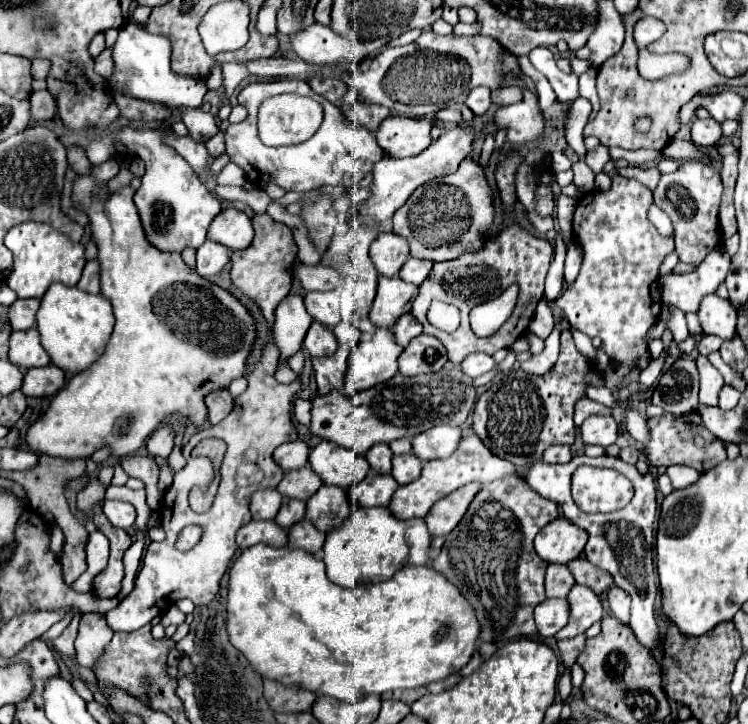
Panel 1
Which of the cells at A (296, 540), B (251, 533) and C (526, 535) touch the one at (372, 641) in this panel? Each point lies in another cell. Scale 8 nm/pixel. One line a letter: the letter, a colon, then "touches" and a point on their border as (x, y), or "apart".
A: touches (303, 550)
B: touches (265, 544)
C: touches (463, 596)

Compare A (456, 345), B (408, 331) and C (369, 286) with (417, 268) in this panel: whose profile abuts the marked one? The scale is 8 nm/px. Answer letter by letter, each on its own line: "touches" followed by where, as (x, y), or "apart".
A: touches (428, 274)
B: apart
C: apart

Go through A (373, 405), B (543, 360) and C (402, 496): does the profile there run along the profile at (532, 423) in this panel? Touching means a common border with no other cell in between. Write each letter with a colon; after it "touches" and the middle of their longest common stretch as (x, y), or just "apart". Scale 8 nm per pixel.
A: touches (472, 408)
B: touches (547, 369)
C: touches (493, 452)

